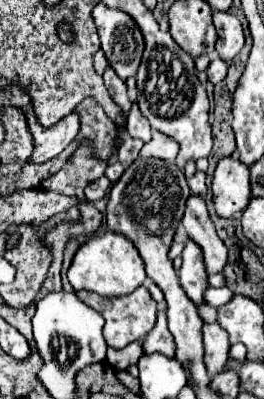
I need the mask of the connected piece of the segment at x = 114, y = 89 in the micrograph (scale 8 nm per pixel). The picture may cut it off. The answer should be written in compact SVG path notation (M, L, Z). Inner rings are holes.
M106 68L106 72L104 72L104 84L106 84L106 88L108 88L108 92L110 92L112 100L120 106L122 114L124 114L124 116L128 116L128 110L130 110L132 102L128 100L124 80L120 80L112 68Z

